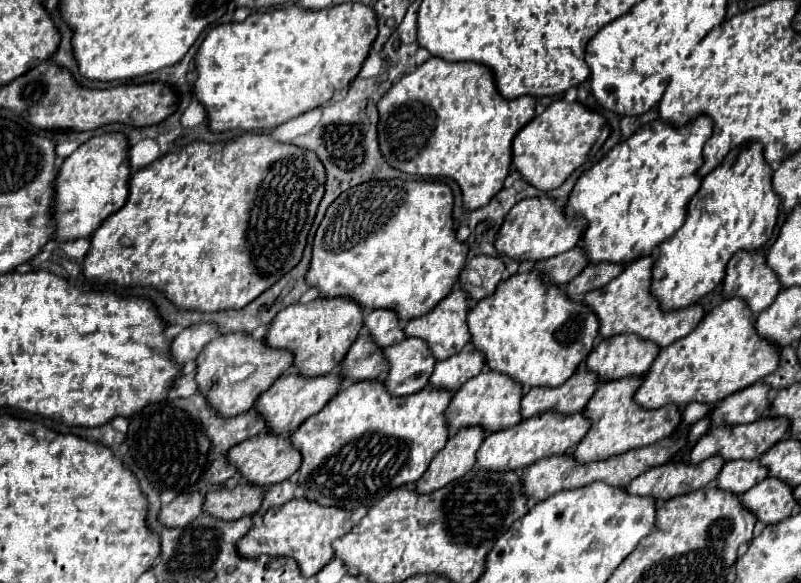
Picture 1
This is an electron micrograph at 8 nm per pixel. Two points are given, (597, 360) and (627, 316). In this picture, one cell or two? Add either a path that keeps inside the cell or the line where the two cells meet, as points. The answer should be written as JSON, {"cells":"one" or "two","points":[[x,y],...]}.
{"cells":"two","points":[[599,339],[608,340],[609,338],[620,337],[621,334],[630,334],[659,349]]}

